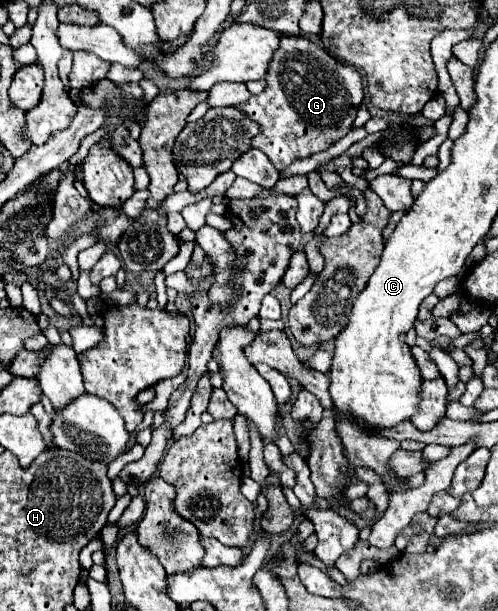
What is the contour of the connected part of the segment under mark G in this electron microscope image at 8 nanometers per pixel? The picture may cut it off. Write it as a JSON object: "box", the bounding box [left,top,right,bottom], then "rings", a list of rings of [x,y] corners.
{"box":[236,36,364,170],"rings":[[[282,36],[280,48],[268,66],[266,84],[262,94],[252,96],[236,108],[260,124],[262,130],[252,138],[252,146],[262,150],[278,170],[286,170],[296,160],[324,152],[344,138],[364,98],[358,70],[336,62],[306,36]]]}

